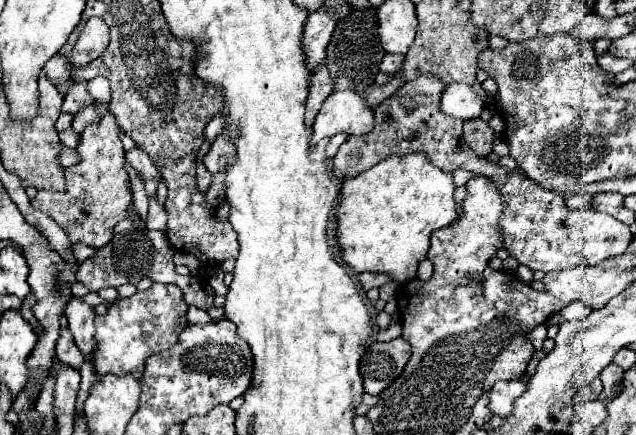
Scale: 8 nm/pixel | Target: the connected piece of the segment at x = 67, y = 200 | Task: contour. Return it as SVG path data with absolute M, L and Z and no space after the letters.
M96 105L98 113L102 115L100 125L92 125L86 127L82 133L82 141L76 147L82 161L78 165L72 165L66 169L66 193L38 193L36 199L32 201L34 209L44 211L50 219L54 219L56 223L60 223L60 227L64 227L70 243L86 243L90 247L104 247L110 239L112 239L112 229L118 221L126 219L128 215L128 205L132 199L132 193L128 191L128 171L124 169L124 147L118 135L118 125L116 119L110 115L108 105Z

